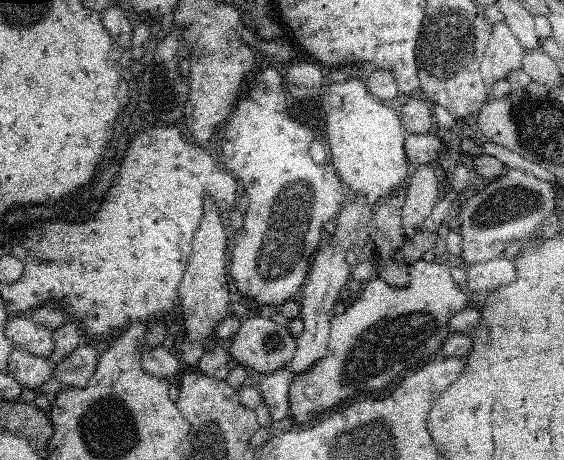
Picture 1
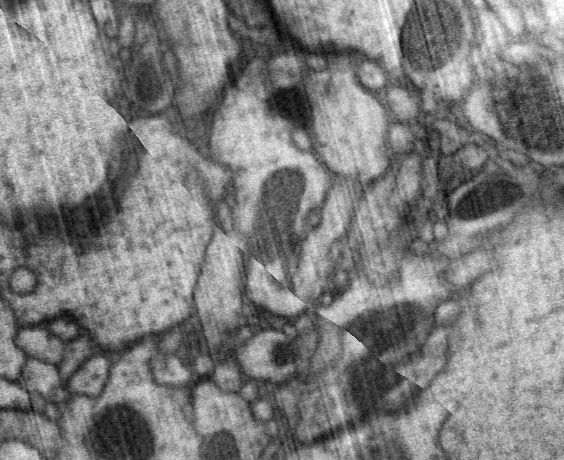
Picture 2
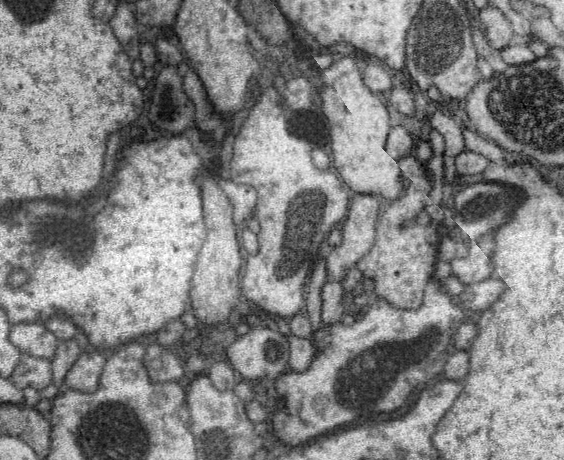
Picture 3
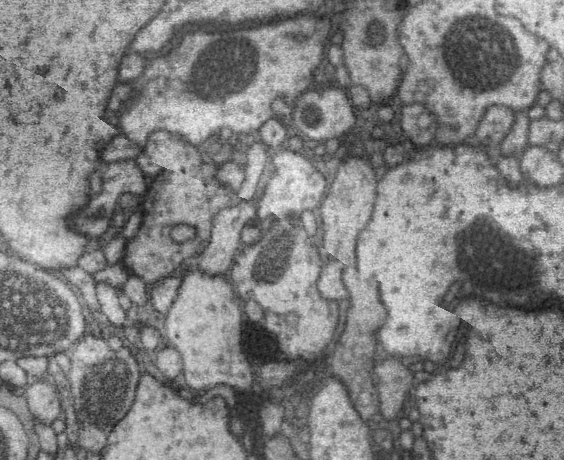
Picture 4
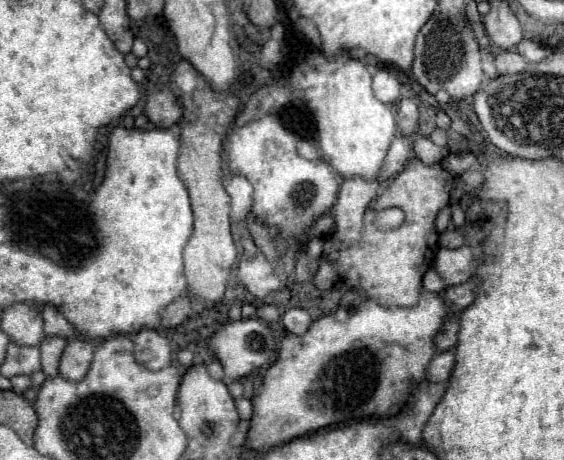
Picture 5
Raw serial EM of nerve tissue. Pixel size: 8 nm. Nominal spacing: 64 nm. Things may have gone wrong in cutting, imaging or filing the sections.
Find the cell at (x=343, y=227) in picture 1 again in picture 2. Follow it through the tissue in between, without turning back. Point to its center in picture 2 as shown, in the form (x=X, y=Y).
(x=310, y=280)

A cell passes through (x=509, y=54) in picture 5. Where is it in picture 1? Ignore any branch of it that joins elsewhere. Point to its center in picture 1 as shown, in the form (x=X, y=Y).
(x=538, y=65)

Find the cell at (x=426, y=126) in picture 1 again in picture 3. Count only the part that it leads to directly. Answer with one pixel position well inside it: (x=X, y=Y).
(x=401, y=98)

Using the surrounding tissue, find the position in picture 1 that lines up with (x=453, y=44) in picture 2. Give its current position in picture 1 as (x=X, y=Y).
(x=466, y=55)

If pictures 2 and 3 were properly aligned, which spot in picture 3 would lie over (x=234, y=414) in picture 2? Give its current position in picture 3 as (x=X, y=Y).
(x=229, y=412)

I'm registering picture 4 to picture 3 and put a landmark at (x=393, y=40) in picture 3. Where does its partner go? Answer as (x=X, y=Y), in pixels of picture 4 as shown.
(x=147, y=397)

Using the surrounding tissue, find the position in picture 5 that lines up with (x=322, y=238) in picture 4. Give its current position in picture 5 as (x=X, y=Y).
(x=229, y=223)

